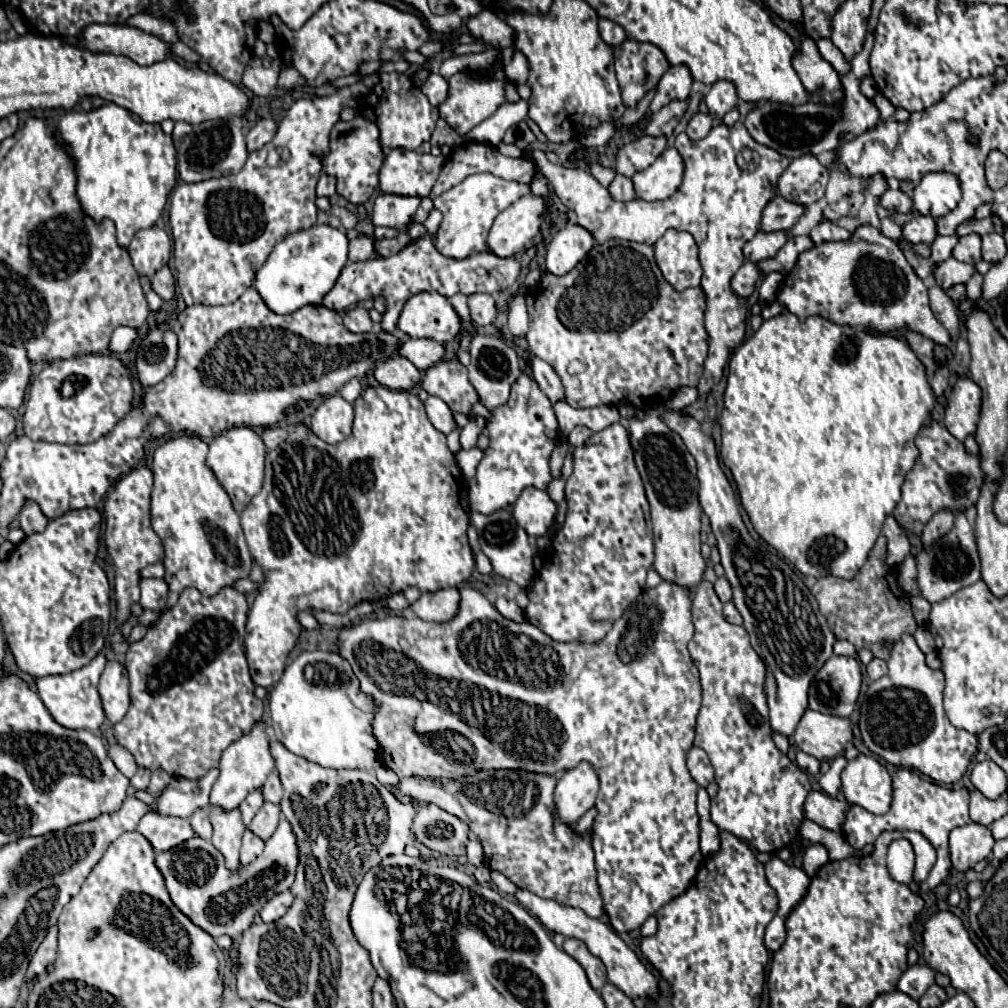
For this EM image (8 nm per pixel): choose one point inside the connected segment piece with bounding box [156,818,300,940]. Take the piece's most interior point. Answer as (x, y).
(221, 902)

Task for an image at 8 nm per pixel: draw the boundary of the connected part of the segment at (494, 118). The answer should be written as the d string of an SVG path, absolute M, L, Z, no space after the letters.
M526 100L504 102L488 120L484 120L474 130L470 130L466 134L466 138L498 146L510 126L514 126L518 122L524 122L528 118L528 109L529 105Z

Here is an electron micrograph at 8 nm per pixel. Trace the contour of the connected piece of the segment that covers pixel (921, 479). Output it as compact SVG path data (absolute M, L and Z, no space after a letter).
M936 422L924 426L916 436L916 446L920 450L920 458L906 474L906 482L902 486L904 494L894 510L894 518L906 528L908 534L920 534L932 514L936 514L940 508L962 512L964 508L976 504L982 486L982 470L978 456L966 454L964 444L956 440L944 426Z

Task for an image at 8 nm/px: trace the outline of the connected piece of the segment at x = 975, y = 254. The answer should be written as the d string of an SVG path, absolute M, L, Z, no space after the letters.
M970 234L970 236L962 236L952 252L952 256L960 262L968 262L968 264L976 264L982 260L980 256L980 236L978 234Z

